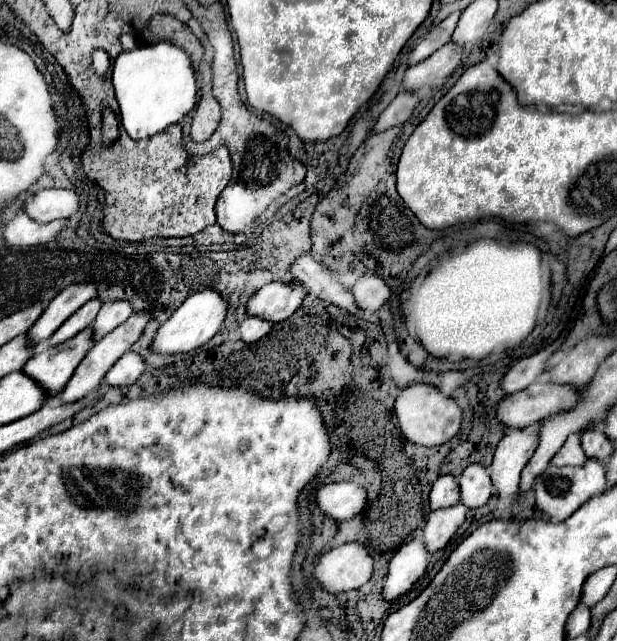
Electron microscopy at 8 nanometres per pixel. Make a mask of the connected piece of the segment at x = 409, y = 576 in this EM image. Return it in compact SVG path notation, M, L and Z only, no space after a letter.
M414 539L402 545L388 563L388 577L382 589L384 601L394 601L400 595L406 595L412 585L426 575L430 555L422 545L422 539Z

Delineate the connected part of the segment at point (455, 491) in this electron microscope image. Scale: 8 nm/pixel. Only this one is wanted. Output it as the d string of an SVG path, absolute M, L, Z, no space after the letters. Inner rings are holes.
M442 475L436 479L430 491L430 509L444 509L452 507L460 501L460 489L452 475Z

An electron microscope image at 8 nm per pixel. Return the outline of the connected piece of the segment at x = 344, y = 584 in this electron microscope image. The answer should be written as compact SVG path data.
M346 543L318 559L314 577L328 593L342 593L362 587L372 577L372 567L374 561L366 547Z

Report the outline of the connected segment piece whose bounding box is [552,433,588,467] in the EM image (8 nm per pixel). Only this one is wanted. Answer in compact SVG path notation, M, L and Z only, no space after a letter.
M572 433L566 441L566 445L562 445L562 449L554 455L554 465L564 467L564 465L584 465L588 461L586 453L582 451L580 445L580 433Z

